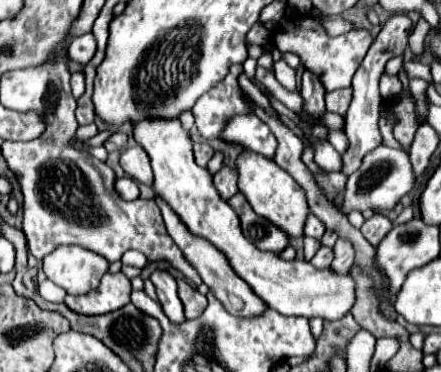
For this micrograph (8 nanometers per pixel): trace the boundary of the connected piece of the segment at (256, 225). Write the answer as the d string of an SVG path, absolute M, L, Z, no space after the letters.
M236 192L228 204L238 212L240 216L240 222L242 222L242 232L248 240L252 240L258 248L262 250L272 250L276 254L280 254L288 242L290 242L290 236L286 232L282 232L282 228L278 228L276 224L272 224L270 220L266 220L264 216L258 216L246 196L242 196L242 192Z

